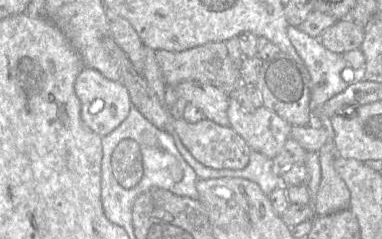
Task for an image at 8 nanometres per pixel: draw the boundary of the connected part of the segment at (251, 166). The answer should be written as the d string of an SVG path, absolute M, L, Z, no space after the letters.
M175 129L173 132L177 149L200 179L244 178L257 183L268 196L282 186L281 172L276 168L274 161L258 151L251 152L249 163L243 169L213 169L200 163L183 144Z

